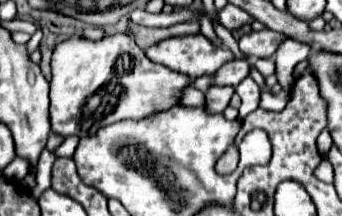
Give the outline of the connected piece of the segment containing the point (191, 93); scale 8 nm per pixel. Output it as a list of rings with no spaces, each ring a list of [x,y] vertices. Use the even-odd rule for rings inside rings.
[[[191,87],[187,89],[187,93],[183,93],[183,101],[179,101],[181,105],[203,105],[205,103],[205,93]]]

